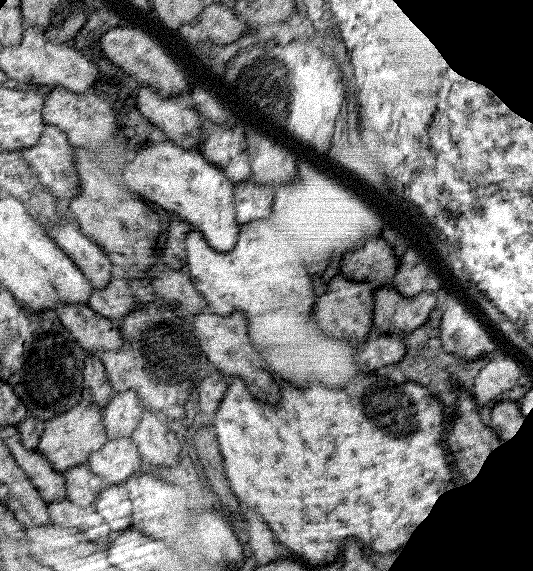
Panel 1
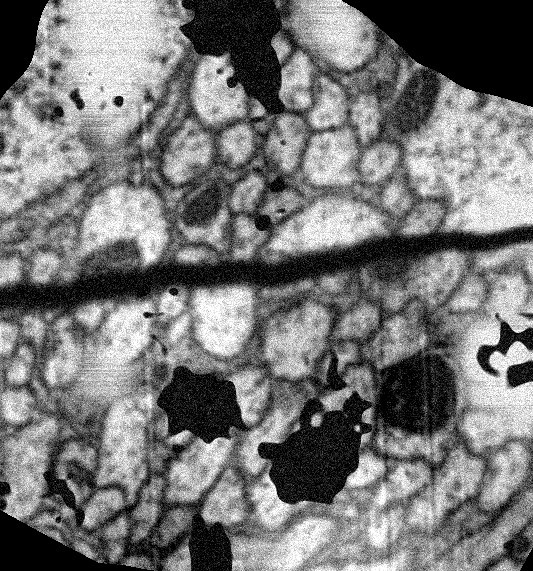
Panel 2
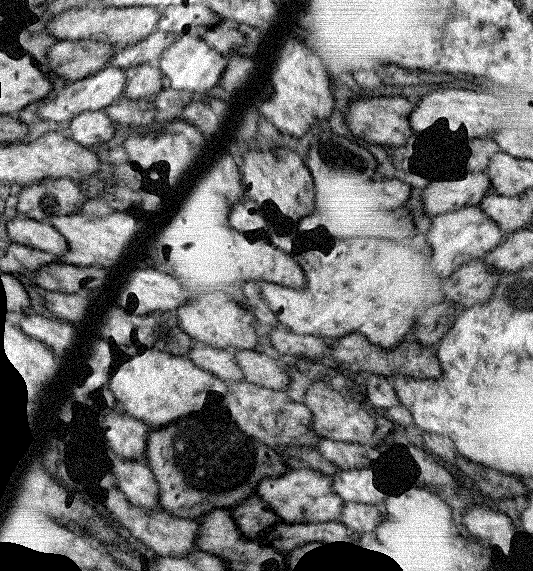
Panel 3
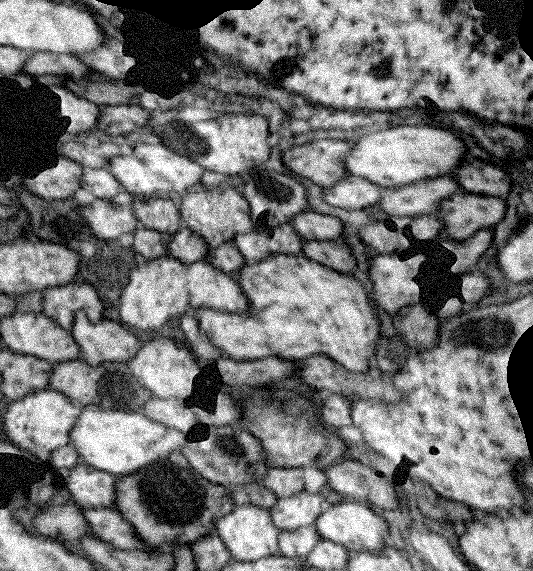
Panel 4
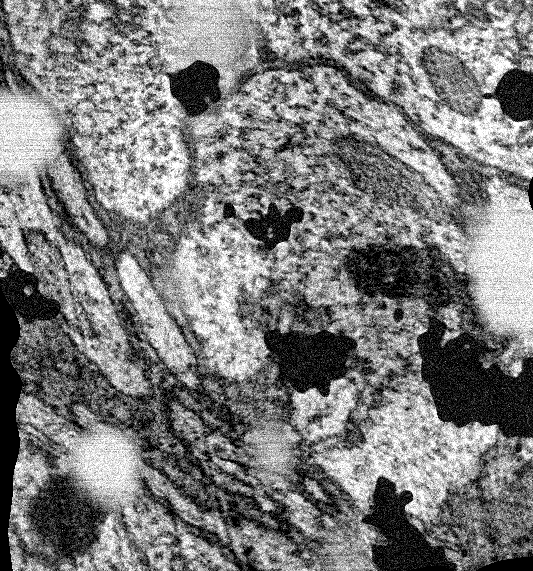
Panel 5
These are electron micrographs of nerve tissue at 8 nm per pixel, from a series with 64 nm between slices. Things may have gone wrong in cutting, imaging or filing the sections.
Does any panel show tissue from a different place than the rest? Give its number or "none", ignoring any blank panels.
5

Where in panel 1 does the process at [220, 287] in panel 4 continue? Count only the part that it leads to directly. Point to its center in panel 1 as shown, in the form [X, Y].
[182, 185]

